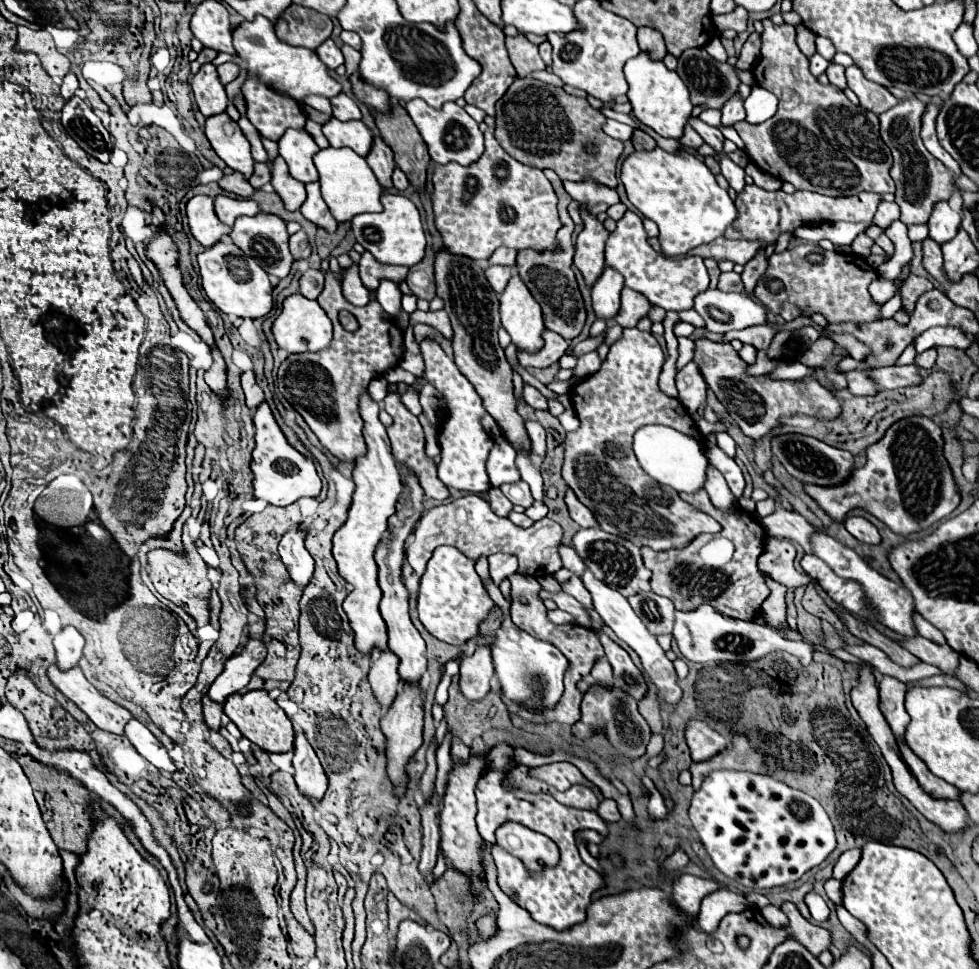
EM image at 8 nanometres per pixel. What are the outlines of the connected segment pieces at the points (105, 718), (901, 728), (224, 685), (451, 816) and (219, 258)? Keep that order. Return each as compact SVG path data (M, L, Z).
M52 663L48 667L48 679L66 699L76 703L96 727L104 731L122 733L124 723L132 719L132 715L124 707L112 703L94 685L90 685L78 665L64 671L56 663Z
M884 675L878 689L880 689L880 711L886 717L894 737L904 741L906 739L904 737L906 727L910 723L910 715L908 715L908 711L904 707L904 695L906 695L908 687L902 681Z
M246 581L246 585L248 585L246 607L248 607L248 611L258 615L258 621L252 623L252 625L246 625L244 633L250 637L250 641L246 643L244 651L240 655L234 655L234 657L230 657L226 661L226 667L220 673L220 677L216 677L216 681L206 691L206 697L216 701L216 703L224 703L228 695L238 693L240 689L244 689L248 685L254 669L266 657L266 647L258 639L262 635L262 631L264 631L264 611L260 609L260 605L254 599L254 585L250 581Z
M484 753L482 757L470 757L468 765L454 765L454 771L448 777L448 787L444 793L442 801L442 811L440 811L440 831L442 831L442 851L446 859L456 867L458 871L472 873L472 893L476 895L478 891L478 875L484 871L482 869L482 859L480 859L480 847L482 847L482 837L476 831L476 797L474 797L474 787L484 775Z
M228 239L218 241L210 249L198 253L196 259L200 265L202 287L208 299L222 313L256 319L256 317L264 317L272 309L272 285L268 273L252 257L246 257L240 251L240 247L236 247L232 241Z

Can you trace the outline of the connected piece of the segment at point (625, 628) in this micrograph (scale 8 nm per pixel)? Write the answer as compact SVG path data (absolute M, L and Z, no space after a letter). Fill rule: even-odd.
M586 569L586 573L582 575L582 581L584 581L584 587L590 591L592 601L594 601L594 607L596 607L598 615L602 617L602 621L604 621L626 645L630 645L630 647L638 653L646 675L650 677L650 681L652 681L652 683L656 685L656 689L658 689L658 703L660 703L660 705L678 705L680 699L682 699L682 689L680 689L680 685L678 685L676 669L674 669L672 661L666 657L664 649L658 645L656 637L646 629L646 625L642 623L642 619L634 613L634 609L630 607L628 599L626 599L624 595L620 595L618 591L606 587L602 581L596 581L596 577L594 577L588 569Z

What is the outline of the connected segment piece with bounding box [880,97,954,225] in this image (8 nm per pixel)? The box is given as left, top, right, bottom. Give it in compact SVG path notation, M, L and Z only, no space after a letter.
M908 97L900 101L896 107L888 109L880 115L880 127L882 127L882 141L890 147L894 163L890 169L890 175L896 183L896 203L900 205L900 221L906 225L912 223L926 223L932 205L942 199L950 199L954 191L954 181L950 171L944 167L942 161L938 161L922 143L920 137L920 117L924 113L924 103L920 103L916 97Z

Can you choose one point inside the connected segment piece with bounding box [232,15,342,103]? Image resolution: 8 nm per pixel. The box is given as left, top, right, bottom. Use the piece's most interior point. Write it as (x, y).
(297, 72)

